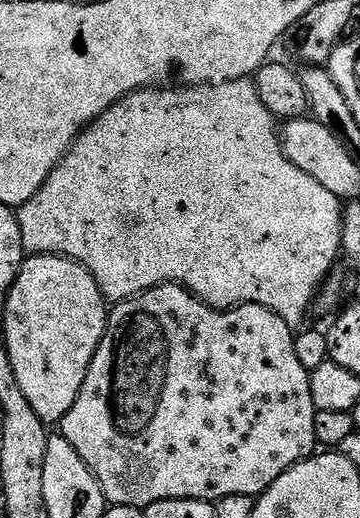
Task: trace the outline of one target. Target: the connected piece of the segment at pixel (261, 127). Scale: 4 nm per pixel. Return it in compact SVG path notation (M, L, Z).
M251 78L239 79L238 81L226 81L225 83L213 83L203 87L190 87L187 85L177 86L175 89L161 89L159 87L146 87L143 91L132 91L126 97L122 97L110 109L106 109L106 113L102 113L89 127L85 127L80 132L79 137L74 141L74 145L64 155L63 161L56 166L50 173L50 177L46 177L46 181L42 185L42 189L38 189L38 193L34 193L34 197L30 197L30 201L26 201L16 211L16 220L22 229L22 245L28 255L64 255L68 259L78 261L86 270L94 277L94 281L98 281L98 289L104 294L105 300L123 301L132 299L135 295L141 295L143 291L149 291L152 287L161 287L164 283L177 283L180 287L185 287L191 295L196 295L202 302L217 309L231 309L239 307L241 303L253 303L254 305L262 305L266 309L270 309L274 313L278 313L278 317L282 317L282 321L286 321L286 325L290 325L293 329L299 328L304 318L308 315L312 303L317 302L318 292L323 288L326 280L333 274L332 266L339 260L342 255L342 233L344 232L344 207L342 201L338 197L334 197L334 193L330 193L330 189L326 189L323 185L318 185L318 181L314 181L314 177L302 173L302 169L298 169L298 165L294 165L294 161L290 161L286 157L284 147L280 143L281 132L278 130L278 120L275 115L270 113L270 109L266 109L266 105L262 105L262 97L258 97L258 89L255 82Z

